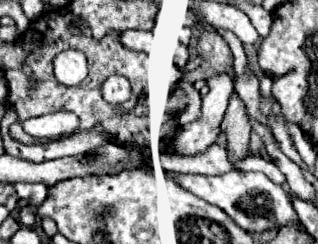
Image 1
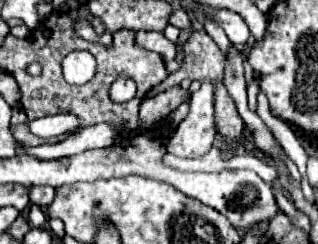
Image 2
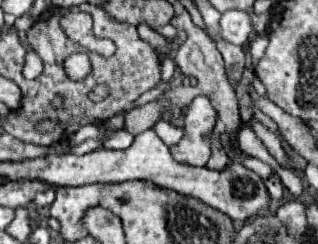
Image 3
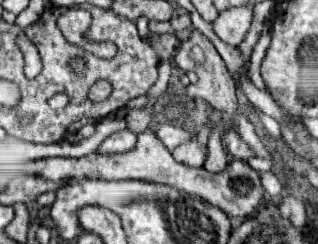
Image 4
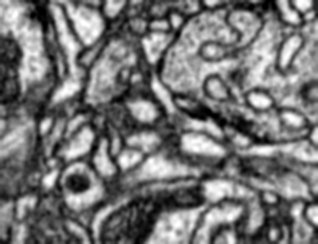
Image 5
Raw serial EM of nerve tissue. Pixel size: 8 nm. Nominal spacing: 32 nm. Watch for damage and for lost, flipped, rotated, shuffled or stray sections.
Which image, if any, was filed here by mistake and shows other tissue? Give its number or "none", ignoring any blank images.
none

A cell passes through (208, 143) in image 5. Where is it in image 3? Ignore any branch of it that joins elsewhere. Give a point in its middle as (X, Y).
(122, 140)

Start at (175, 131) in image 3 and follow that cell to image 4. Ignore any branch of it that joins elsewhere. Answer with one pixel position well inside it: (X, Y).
(170, 136)

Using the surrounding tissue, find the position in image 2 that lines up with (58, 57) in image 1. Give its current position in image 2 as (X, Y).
(68, 58)

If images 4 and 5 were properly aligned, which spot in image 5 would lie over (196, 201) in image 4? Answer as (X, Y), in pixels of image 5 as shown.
(121, 201)

